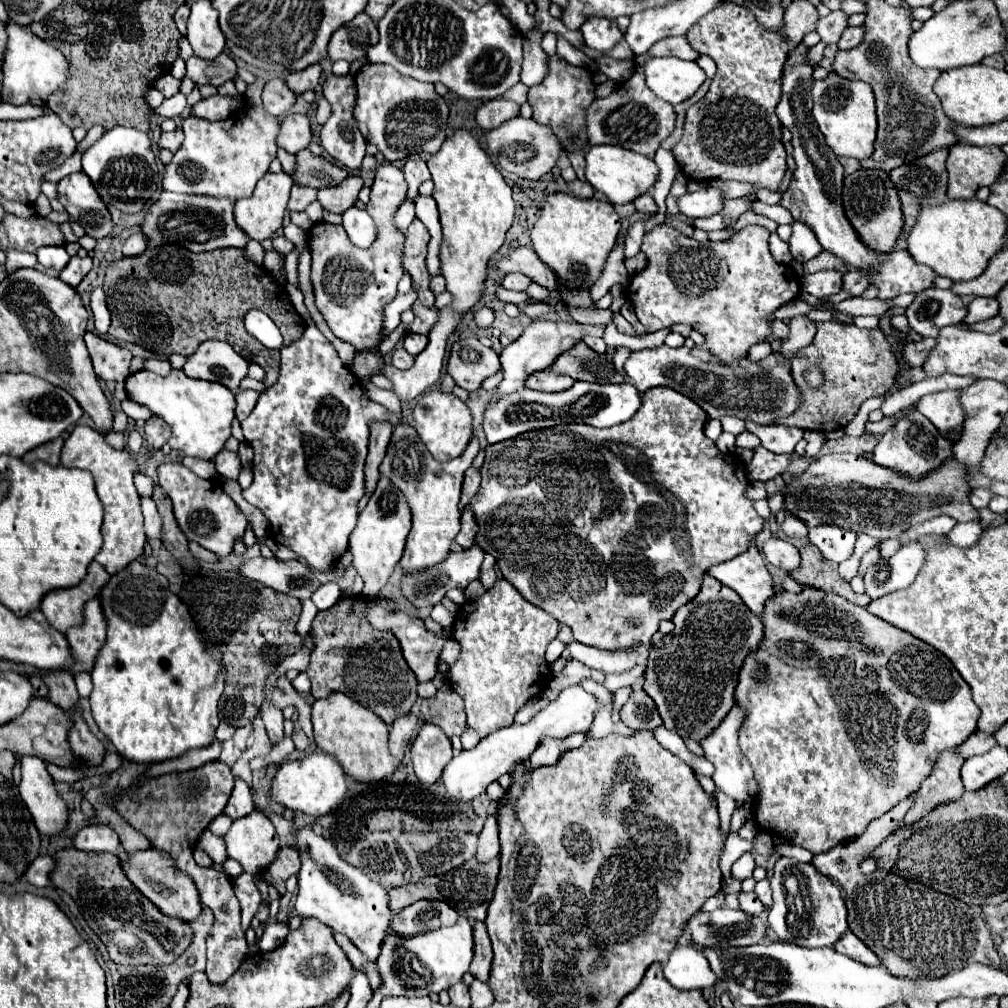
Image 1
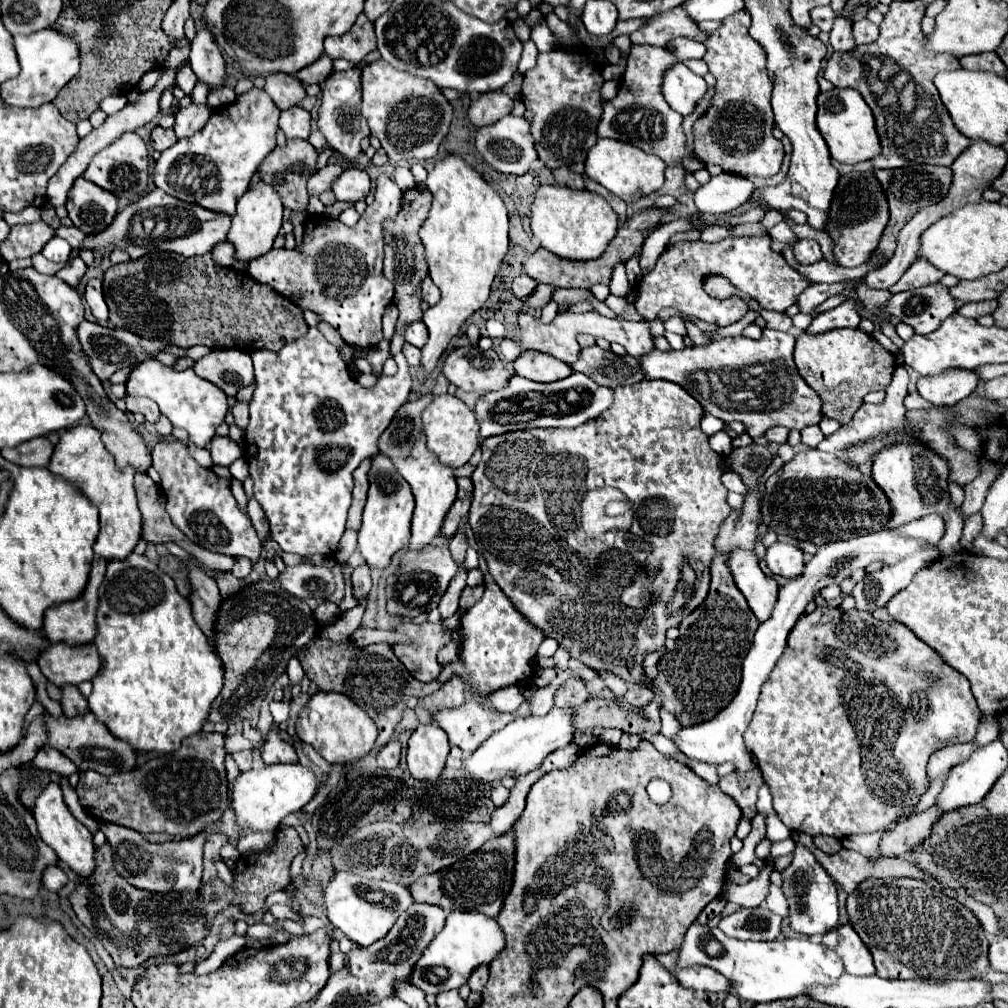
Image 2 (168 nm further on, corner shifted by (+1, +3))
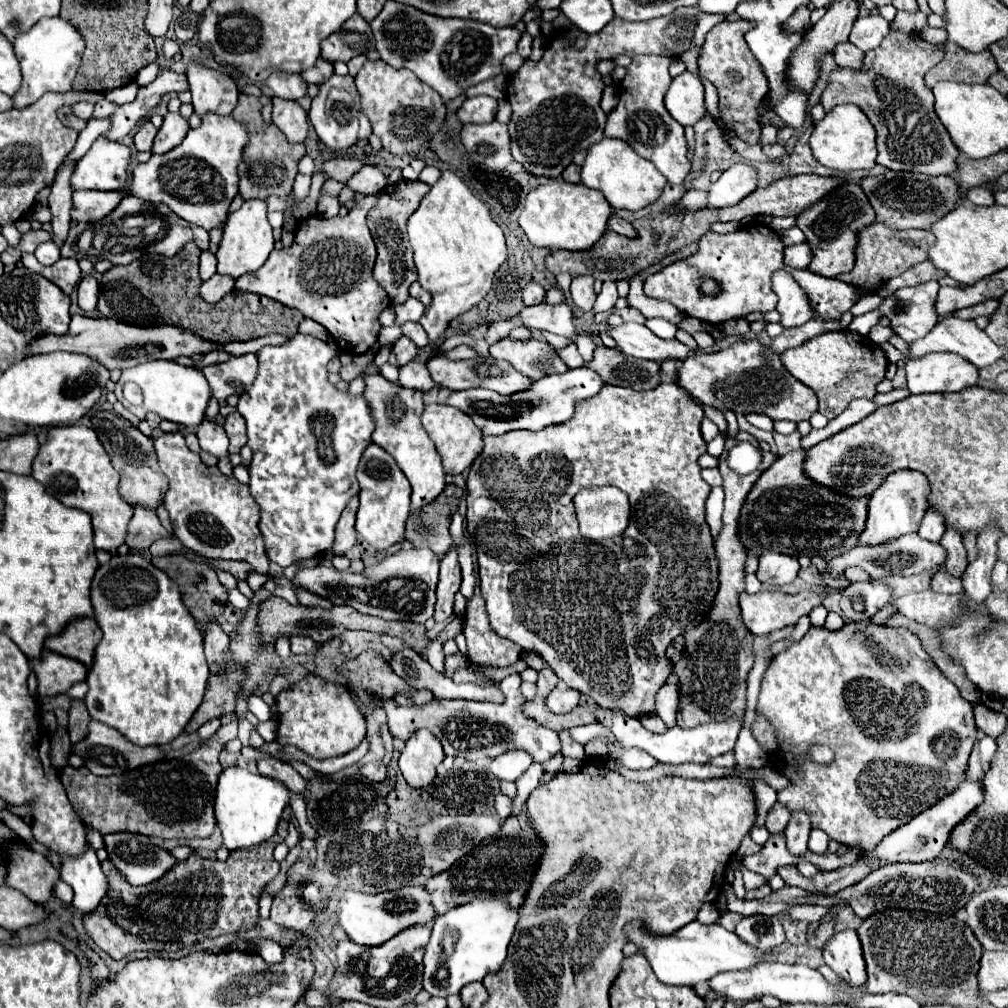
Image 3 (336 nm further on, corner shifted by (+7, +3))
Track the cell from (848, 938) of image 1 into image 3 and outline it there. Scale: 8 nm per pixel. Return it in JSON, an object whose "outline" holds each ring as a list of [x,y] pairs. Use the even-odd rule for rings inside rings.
{"outline":[[[845,930],[835,934],[823,948],[825,964],[843,976],[849,984],[865,984],[867,972],[865,972],[865,960],[861,942],[855,930]]]}

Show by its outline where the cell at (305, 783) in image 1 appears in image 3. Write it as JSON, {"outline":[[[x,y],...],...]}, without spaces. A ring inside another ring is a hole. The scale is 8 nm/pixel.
{"outline":[[[227,768],[219,774],[215,788],[215,820],[223,832],[223,842],[229,850],[249,848],[269,840],[275,834],[283,808],[289,804],[289,790],[271,778],[251,774],[243,768]]]}

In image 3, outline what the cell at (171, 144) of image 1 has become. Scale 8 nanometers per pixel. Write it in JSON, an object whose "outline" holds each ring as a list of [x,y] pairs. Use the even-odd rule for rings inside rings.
{"outline":[[[147,120],[141,124],[139,132],[133,136],[133,144],[137,148],[137,152],[149,152],[153,146],[153,138],[157,134],[157,128]]]}

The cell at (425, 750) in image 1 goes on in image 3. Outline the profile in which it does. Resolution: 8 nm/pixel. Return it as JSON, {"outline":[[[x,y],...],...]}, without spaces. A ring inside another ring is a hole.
{"outline":[[[417,730],[399,756],[399,770],[411,788],[425,788],[433,782],[443,758],[441,742],[429,730]]]}

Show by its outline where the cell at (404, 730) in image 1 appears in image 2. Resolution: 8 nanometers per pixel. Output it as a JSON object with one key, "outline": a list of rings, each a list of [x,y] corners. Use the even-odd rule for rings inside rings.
{"outline":[[[391,740],[389,744],[385,744],[379,754],[377,754],[377,766],[381,768],[395,768],[399,764],[401,758],[401,744],[399,740]]]}

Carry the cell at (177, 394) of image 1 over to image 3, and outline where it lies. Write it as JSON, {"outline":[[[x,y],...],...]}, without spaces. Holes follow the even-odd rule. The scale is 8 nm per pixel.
{"outline":[[[155,360],[155,362],[145,362],[145,364],[137,364],[129,370],[123,370],[121,380],[115,386],[115,396],[139,420],[143,420],[147,412],[157,412],[165,420],[171,420],[171,422],[177,422],[183,426],[197,426],[197,424],[201,424],[201,420],[205,416],[211,388],[209,388],[205,376],[197,368],[187,368],[187,366],[181,366],[177,362],[169,362],[169,360]],[[126,382],[139,384],[139,388],[143,390],[143,396],[145,396],[143,406],[131,406],[125,402],[123,390],[126,387]]]}

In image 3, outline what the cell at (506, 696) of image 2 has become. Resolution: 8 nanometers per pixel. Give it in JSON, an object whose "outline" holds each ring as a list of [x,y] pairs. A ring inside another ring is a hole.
{"outline":[[[403,648],[391,658],[391,668],[415,690],[429,690],[435,698],[467,698],[467,700],[485,700],[501,704],[505,700],[499,688],[475,686],[475,684],[455,684],[451,678],[437,674],[427,660],[415,656],[411,648]]]}

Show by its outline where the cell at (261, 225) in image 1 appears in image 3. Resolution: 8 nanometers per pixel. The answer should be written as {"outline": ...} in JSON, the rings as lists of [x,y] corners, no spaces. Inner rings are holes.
{"outline":[[[247,200],[237,212],[233,212],[227,218],[223,240],[217,250],[217,260],[219,260],[217,272],[237,280],[247,272],[259,270],[261,264],[265,264],[265,260],[269,258],[271,250],[273,250],[273,232],[267,222],[267,204],[263,200]]]}

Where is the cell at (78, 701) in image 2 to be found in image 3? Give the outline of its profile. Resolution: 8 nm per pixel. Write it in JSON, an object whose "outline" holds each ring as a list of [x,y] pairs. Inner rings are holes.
{"outline":[[[73,700],[73,706],[69,710],[69,738],[71,738],[71,744],[77,744],[85,738],[89,722],[91,722],[91,716],[89,716],[89,710],[87,710],[85,702],[83,700]]]}

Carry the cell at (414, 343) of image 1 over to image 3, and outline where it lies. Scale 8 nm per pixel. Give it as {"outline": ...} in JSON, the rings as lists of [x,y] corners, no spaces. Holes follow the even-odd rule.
{"outline":[[[405,322],[403,324],[403,334],[405,336],[409,336],[415,344],[417,344],[417,348],[423,348],[423,346],[427,346],[427,334],[423,332],[423,326],[419,324],[419,322]]]}

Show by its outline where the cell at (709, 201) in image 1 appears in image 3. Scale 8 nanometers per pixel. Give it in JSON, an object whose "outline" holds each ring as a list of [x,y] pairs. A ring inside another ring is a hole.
{"outline":[[[733,164],[721,178],[709,186],[707,208],[735,206],[745,196],[757,190],[757,170],[749,164]]]}

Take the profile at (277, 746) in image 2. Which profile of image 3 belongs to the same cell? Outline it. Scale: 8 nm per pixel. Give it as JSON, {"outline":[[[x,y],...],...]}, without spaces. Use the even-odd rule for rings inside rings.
{"outline":[[[267,758],[267,760],[259,760],[257,768],[259,768],[259,774],[269,776],[273,780],[281,780],[281,784],[285,784],[285,788],[289,788],[289,792],[293,792],[293,794],[305,794],[307,782],[293,770],[291,764]]]}

